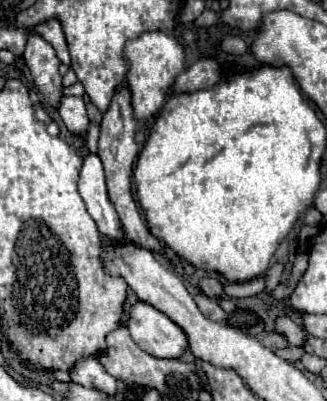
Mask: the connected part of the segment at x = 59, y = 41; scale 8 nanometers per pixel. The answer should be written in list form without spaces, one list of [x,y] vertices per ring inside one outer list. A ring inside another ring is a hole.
[[[51,19],[51,21],[35,27],[33,31],[39,33],[47,43],[53,45],[53,49],[55,49],[55,53],[57,53],[61,63],[65,63],[65,65],[71,63],[71,57],[69,57],[69,51],[67,51],[67,43],[65,43],[65,35],[63,35],[61,25],[59,25],[57,19]]]

